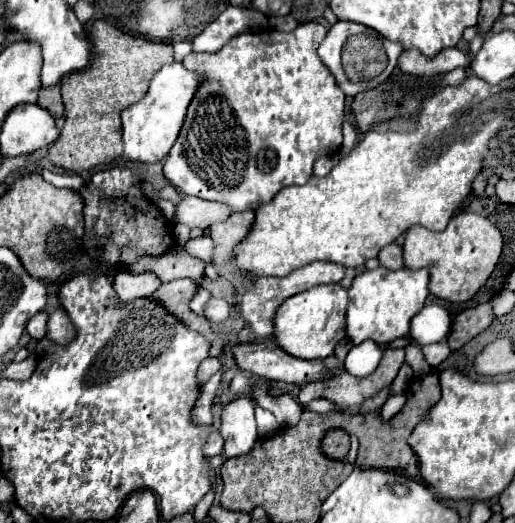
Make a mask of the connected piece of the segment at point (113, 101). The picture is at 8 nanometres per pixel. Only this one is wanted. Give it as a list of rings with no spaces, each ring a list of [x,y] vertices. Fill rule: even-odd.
[[[94,20],[90,38],[90,64],[84,70],[62,78],[60,92],[66,108],[66,118],[60,130],[60,138],[46,152],[46,158],[52,164],[72,172],[92,170],[100,164],[116,160],[122,154],[120,112],[146,94],[150,78],[160,70],[160,66],[172,62],[174,52],[172,44],[124,34],[108,20]]]

